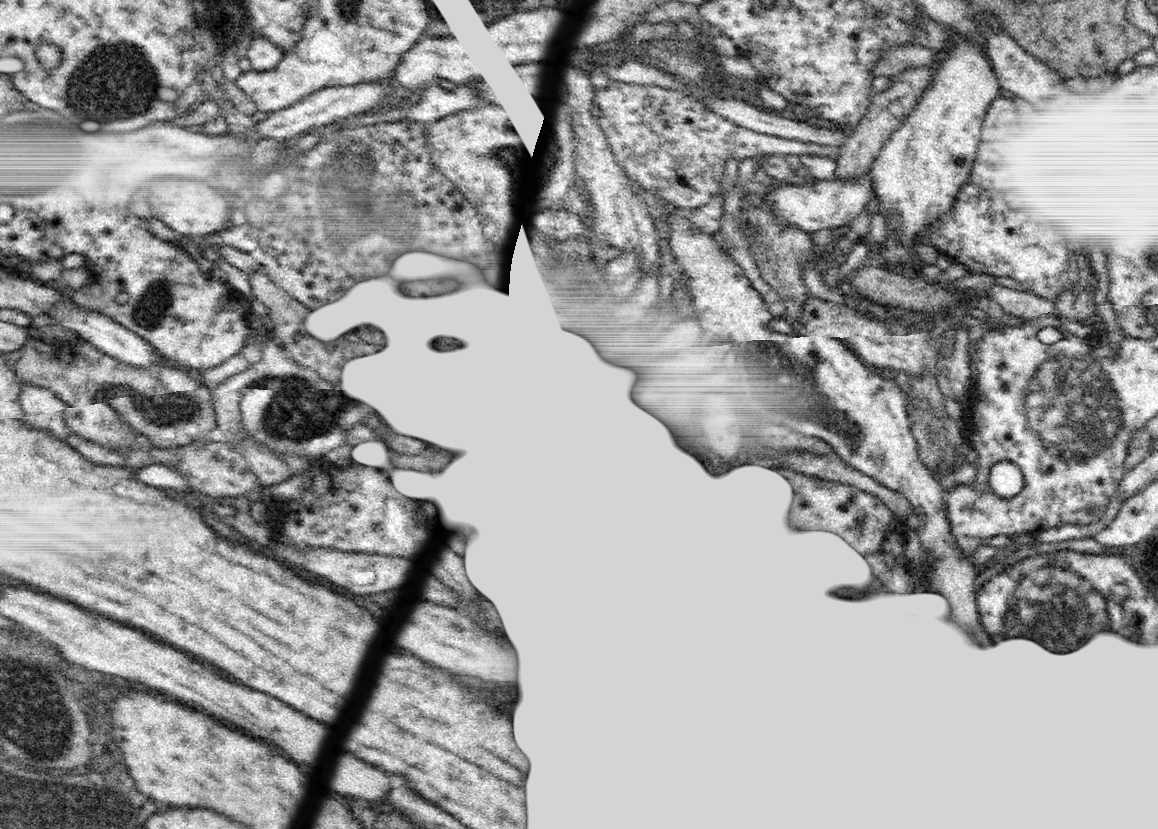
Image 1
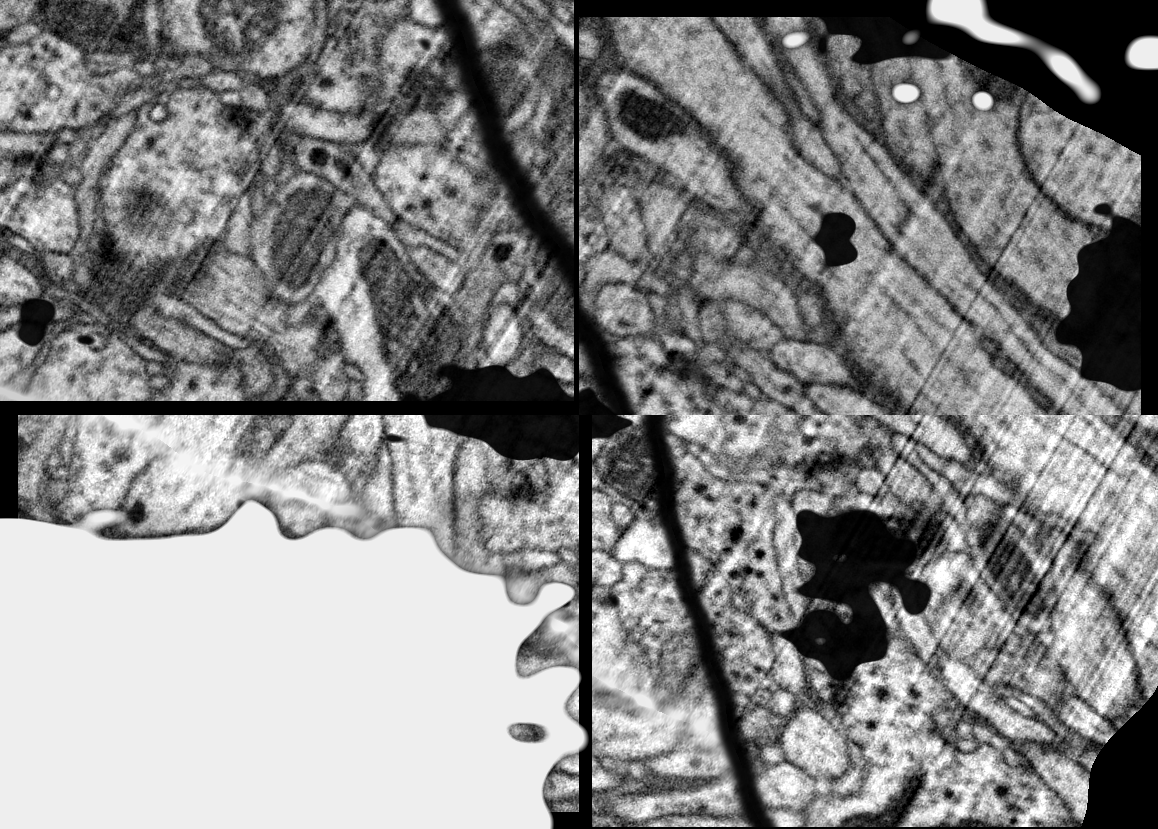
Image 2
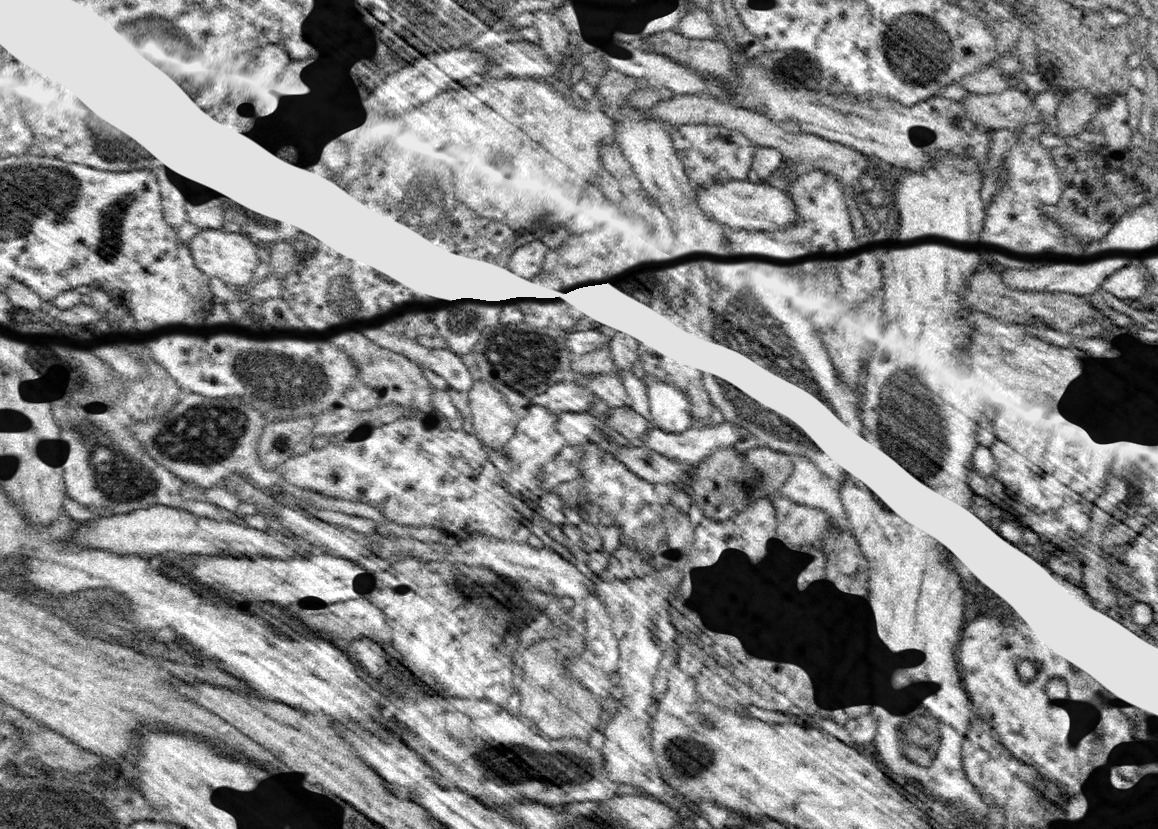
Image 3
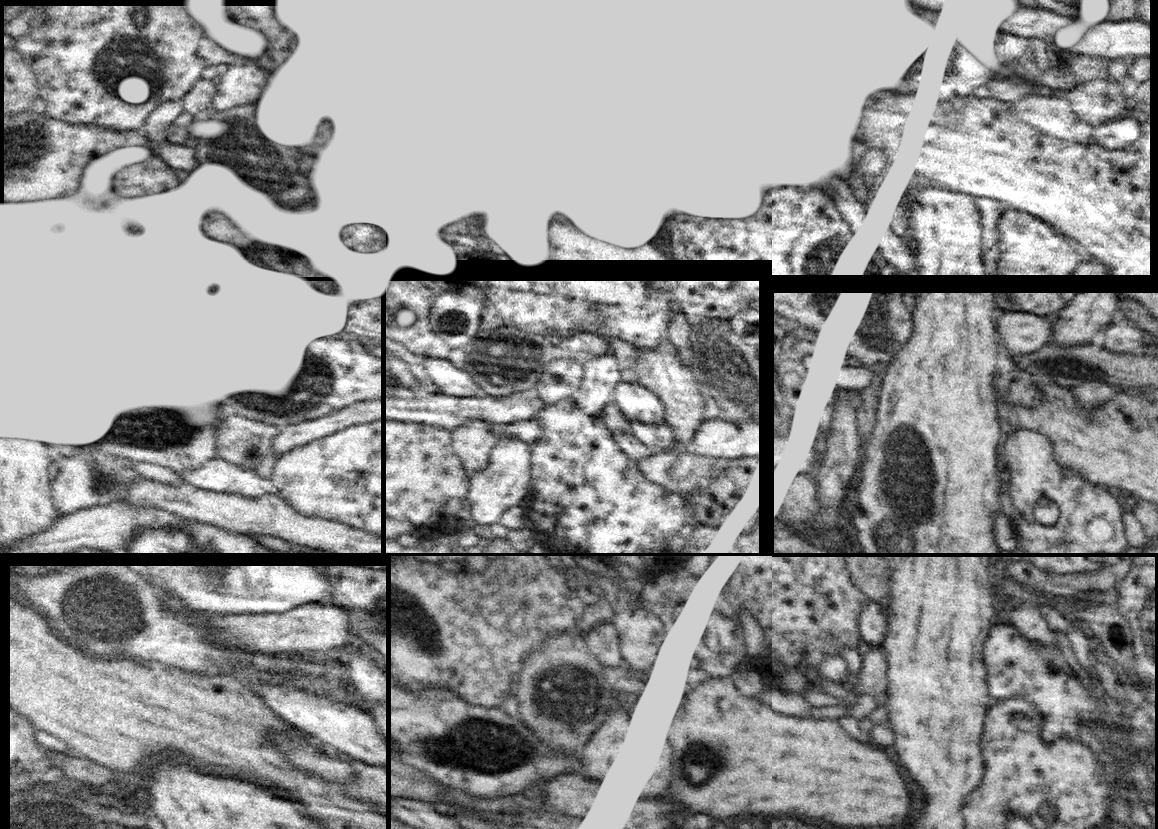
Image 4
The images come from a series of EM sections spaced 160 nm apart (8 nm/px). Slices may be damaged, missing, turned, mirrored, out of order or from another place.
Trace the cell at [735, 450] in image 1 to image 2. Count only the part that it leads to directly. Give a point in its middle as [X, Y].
[502, 338]

